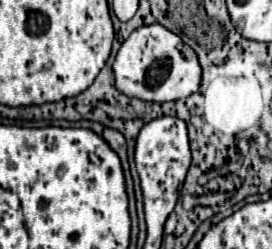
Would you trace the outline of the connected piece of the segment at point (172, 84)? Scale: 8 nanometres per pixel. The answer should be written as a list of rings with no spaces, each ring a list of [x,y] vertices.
[[[155,22],[153,30],[133,30],[131,36],[121,44],[115,62],[113,62],[117,90],[129,98],[151,100],[151,102],[169,102],[181,100],[195,94],[201,86],[201,64],[191,50],[177,34],[167,30],[163,24]]]

